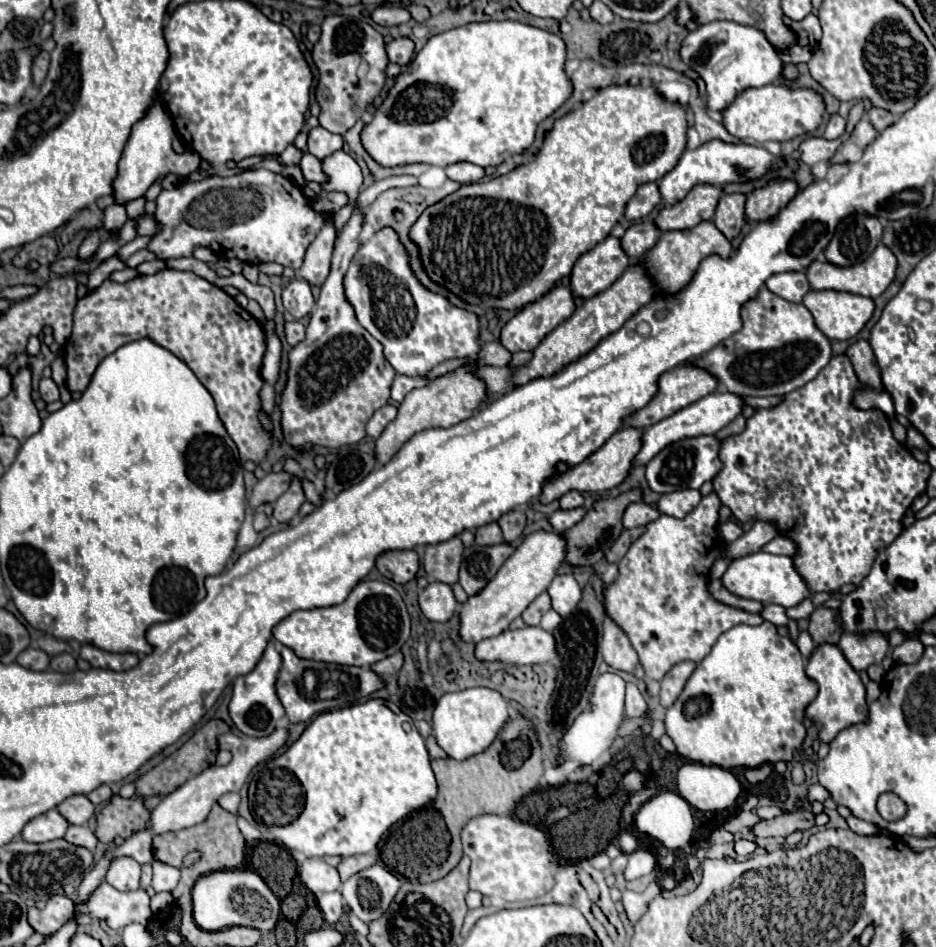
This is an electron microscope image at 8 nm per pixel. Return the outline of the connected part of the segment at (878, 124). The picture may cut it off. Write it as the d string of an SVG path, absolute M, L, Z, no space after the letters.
M872 107L872 109L868 111L868 117L870 117L872 125L874 125L878 131L880 131L880 129L884 129L884 127L888 127L888 125L896 119L890 111L880 109L880 107Z

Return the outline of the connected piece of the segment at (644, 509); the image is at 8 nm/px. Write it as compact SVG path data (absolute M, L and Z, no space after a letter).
M632 503L626 513L624 513L624 527L632 529L632 527L640 527L640 525L648 525L652 521L656 521L660 517L660 511L646 505L646 503Z

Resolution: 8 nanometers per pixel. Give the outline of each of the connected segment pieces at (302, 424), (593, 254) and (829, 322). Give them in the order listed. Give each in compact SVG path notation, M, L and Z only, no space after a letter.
M356 207L352 211L352 217L348 219L348 223L336 235L330 273L320 289L316 309L312 311L310 325L306 327L306 337L288 351L288 381L280 395L280 405L278 405L280 413L282 413L280 427L282 427L282 435L284 435L286 443L298 451L308 451L314 445L332 449L332 447L358 443L366 435L366 431L364 431L366 421L374 415L376 409L388 405L390 387L396 377L396 371L392 369L392 365L388 365L388 361L384 361L382 345L356 321L352 307L348 305L348 301L344 301L342 277L358 249L358 235L362 231L362 223L364 223L364 211L360 207Z
M606 237L596 249L584 253L584 257L576 261L570 275L570 287L576 297L590 299L608 289L624 273L628 263L630 259L622 249L620 239Z
M810 291L802 301L828 339L852 339L874 315L870 297L846 291Z

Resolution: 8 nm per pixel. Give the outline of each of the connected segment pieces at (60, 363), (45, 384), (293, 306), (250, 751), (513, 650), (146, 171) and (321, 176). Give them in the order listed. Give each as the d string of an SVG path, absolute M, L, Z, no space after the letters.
M56 357L52 361L52 379L58 385L64 385L66 383L66 365L64 365L64 359L62 357Z
M44 377L40 381L40 395L46 403L52 403L52 401L58 401L60 399L60 391L56 387L56 383L50 379L50 377Z
M294 279L292 283L288 283L282 293L282 301L284 301L284 309L294 319L306 317L314 307L314 295L304 279Z
M278 727L276 733L272 733L272 737L262 737L262 739L236 737L236 735L230 735L230 733L220 735L220 737L218 737L218 743L234 743L234 757L232 757L232 761L230 761L228 765L224 765L224 767L212 765L212 767L204 769L200 775L188 779L188 781L186 781L182 787L178 787L174 793L166 795L166 797L160 801L160 805L150 813L150 819L148 819L146 829L138 829L134 835L130 835L128 839L124 839L122 845L116 845L114 849L108 849L108 851L102 855L102 859L96 861L96 863L88 869L88 873L84 875L84 879L82 879L80 887L78 887L78 893L76 893L74 901L76 901L78 905L88 903L90 895L92 895L92 893L96 891L96 887L104 881L104 877L106 877L106 873L108 873L108 869L110 869L112 859L118 859L118 857L132 857L132 859L138 861L138 863L148 863L148 861L152 861L152 839L154 839L156 835L162 835L162 833L168 833L168 831L180 831L180 829L194 827L194 825L198 825L198 823L202 823L202 821L208 817L212 805L214 805L224 793L228 793L228 791L240 791L242 785L246 783L250 771L252 771L258 763L262 763L264 759L272 757L278 749L282 749L282 747L286 745L288 735L290 735L290 733L288 733L286 727Z
M522 627L504 631L498 637L476 645L476 657L482 661L504 661L512 665L540 665L558 655L552 633L540 627Z
M156 99L152 109L146 113L146 117L132 127L132 135L124 147L120 159L120 177L116 177L116 189L114 189L114 197L118 203L142 197L156 179L162 179L168 173L174 173L178 177L188 177L190 173L200 169L200 155L196 151L186 151L182 155L176 153L172 149L172 139L174 139L172 117L168 117L164 105Z
M304 153L302 161L300 161L300 167L302 167L304 179L308 179L308 181L316 181L318 185L324 185L324 183L328 183L328 177L326 177L326 173L322 171L322 167L320 167L320 161L318 161L316 157L312 157L310 153Z

